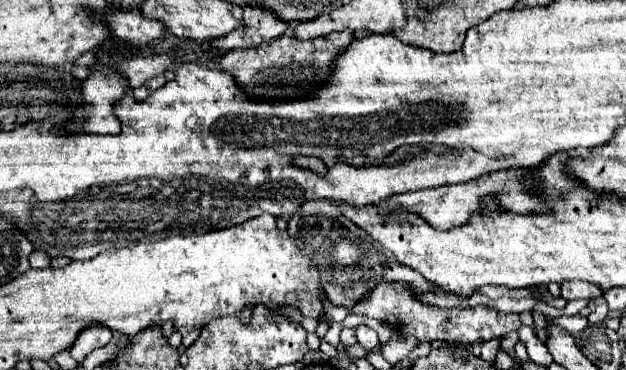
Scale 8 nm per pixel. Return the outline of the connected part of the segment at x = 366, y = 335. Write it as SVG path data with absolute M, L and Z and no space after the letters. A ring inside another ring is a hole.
M360 325L360 327L356 329L356 337L358 337L358 343L360 343L364 349L368 349L368 351L372 351L372 349L380 343L376 331L370 329L370 327L366 327L366 325Z

